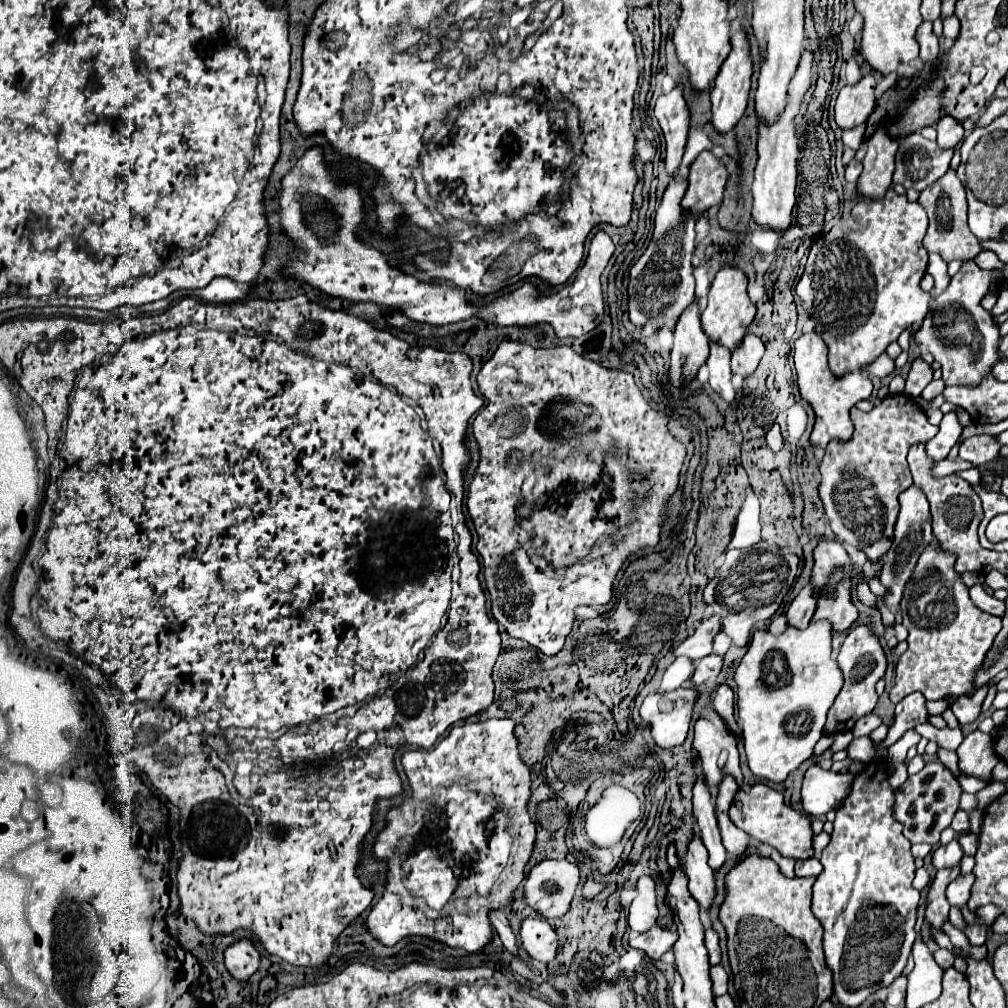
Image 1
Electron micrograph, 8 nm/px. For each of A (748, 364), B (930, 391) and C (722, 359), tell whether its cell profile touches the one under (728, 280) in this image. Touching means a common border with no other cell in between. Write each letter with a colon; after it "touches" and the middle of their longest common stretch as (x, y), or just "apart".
A: touches (739, 344)
B: apart
C: touches (721, 345)

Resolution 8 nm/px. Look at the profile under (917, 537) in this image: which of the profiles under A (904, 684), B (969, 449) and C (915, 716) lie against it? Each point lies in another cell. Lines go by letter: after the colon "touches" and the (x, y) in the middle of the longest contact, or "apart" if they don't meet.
A: touches (911, 574)
B: apart
C: apart

